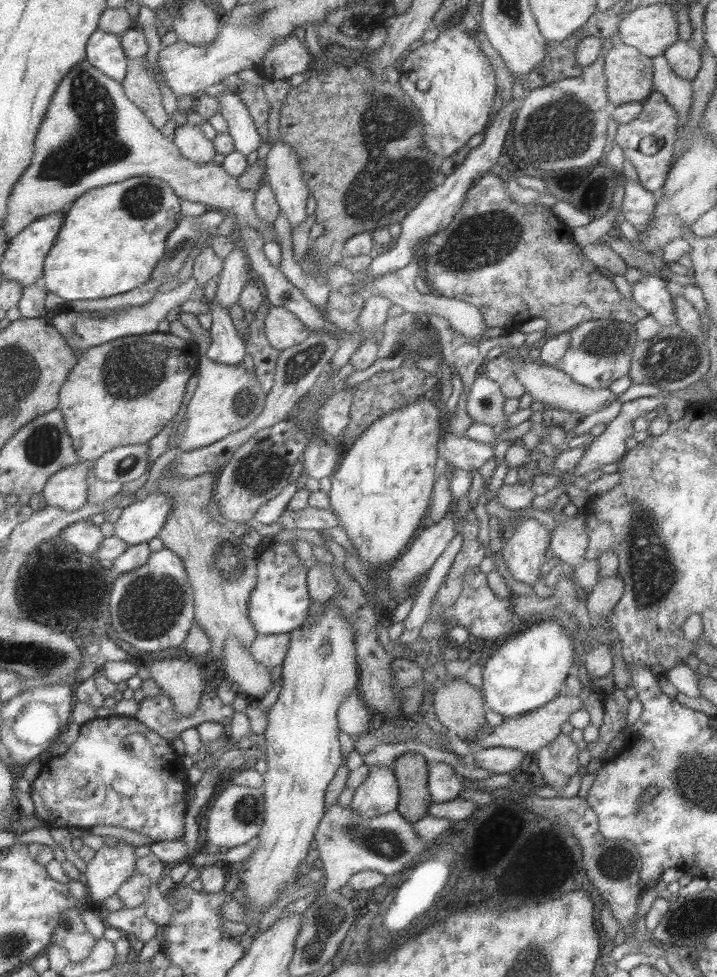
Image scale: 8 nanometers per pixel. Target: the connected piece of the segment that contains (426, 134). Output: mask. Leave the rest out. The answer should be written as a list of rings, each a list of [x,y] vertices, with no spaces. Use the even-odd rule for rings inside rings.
[[[453,17],[447,29],[440,32],[433,41],[422,41],[422,44],[410,51],[399,66],[399,81],[402,91],[409,98],[413,106],[418,110],[422,118],[422,143],[431,155],[441,157],[452,156],[457,152],[465,152],[465,144],[473,134],[483,133],[491,120],[491,106],[495,97],[496,80],[494,70],[488,58],[478,47],[473,36],[467,29],[457,26],[458,18]],[[425,78],[430,82],[427,91],[419,91],[415,87],[417,80]]]

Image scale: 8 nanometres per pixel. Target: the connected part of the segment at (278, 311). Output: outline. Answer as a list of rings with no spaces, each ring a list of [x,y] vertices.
[[[280,306],[270,307],[262,322],[271,348],[281,352],[308,339],[311,330],[292,312]]]

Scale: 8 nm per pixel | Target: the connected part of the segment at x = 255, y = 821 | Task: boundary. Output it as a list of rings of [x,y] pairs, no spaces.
[[[232,785],[225,787],[215,799],[210,812],[207,814],[207,840],[210,844],[217,845],[221,849],[232,849],[247,844],[250,840],[260,834],[260,829],[264,827],[264,790],[263,787],[251,788],[245,785]]]

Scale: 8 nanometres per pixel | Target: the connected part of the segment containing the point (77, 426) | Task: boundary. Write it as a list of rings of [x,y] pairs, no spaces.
[[[161,332],[117,338],[117,340],[113,340],[107,344],[87,349],[87,352],[79,357],[77,366],[71,371],[69,378],[60,390],[59,407],[61,412],[64,413],[66,423],[68,424],[69,436],[72,436],[77,454],[83,461],[91,462],[100,459],[106,452],[114,448],[127,444],[147,444],[150,440],[153,440],[155,436],[164,430],[167,423],[171,423],[176,418],[177,413],[182,409],[185,395],[188,394],[188,382],[198,371],[200,358],[201,355],[199,355],[197,342],[188,342],[187,340],[183,340],[183,338],[179,338],[179,336],[175,336],[175,334]]]

